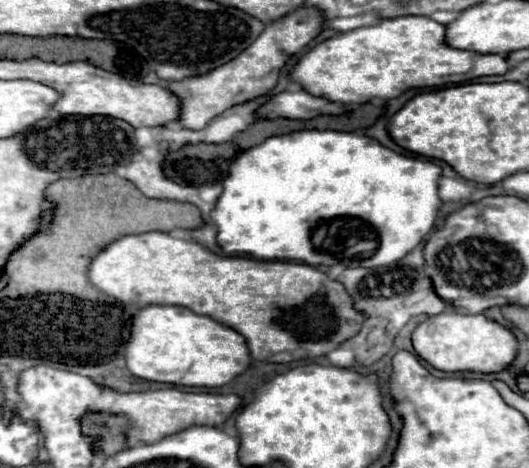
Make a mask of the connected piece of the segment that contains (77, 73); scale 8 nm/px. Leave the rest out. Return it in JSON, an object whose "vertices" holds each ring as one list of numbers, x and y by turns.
{"vertices":[[42,61,42,83,48,83,56,91,60,91,60,99,56,101,54,107,56,107,56,111,60,111,64,115,84,115,84,117,108,115,108,117,128,121,132,127,166,127,166,125,178,121,178,99,174,99,174,95,170,95,170,91,166,91,166,87,146,85,136,79,124,79,116,73,98,69,98,67,82,63,82,61,64,63,64,65]]}

